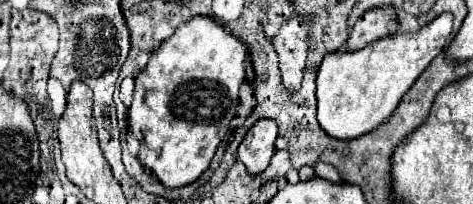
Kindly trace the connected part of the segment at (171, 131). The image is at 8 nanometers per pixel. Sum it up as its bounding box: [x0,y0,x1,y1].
[128,16,248,188]

